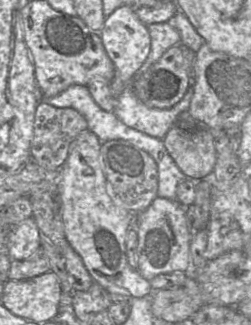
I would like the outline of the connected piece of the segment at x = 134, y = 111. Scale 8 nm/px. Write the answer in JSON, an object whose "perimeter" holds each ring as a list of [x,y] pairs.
{"perimeter":[[[190,77],[189,88],[178,103],[168,109],[157,109],[146,106],[137,98],[130,81],[117,98],[113,113],[126,126],[151,137],[163,139],[169,129],[177,123],[179,115],[188,111],[193,87],[193,77]]]}

